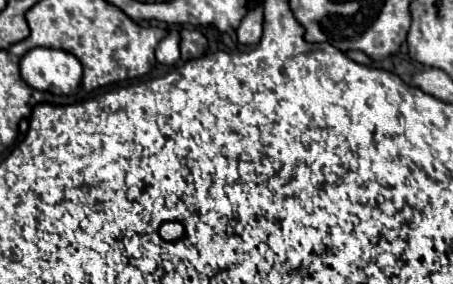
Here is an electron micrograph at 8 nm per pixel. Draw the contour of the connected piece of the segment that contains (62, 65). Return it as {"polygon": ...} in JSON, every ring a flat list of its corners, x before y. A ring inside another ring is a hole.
{"polygon":[[31,49,19,63,23,81,39,91,71,95,79,91,83,69,79,59,59,49]]}

